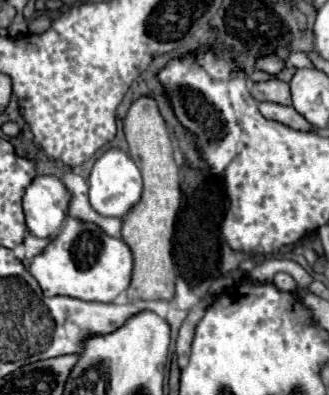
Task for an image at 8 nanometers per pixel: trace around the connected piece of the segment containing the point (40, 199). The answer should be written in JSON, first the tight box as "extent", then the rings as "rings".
{"extent":[23,176,71,238],"rings":[[[37,176],[25,188],[23,196],[23,212],[29,232],[39,238],[55,236],[63,226],[69,202],[71,192],[65,188],[59,176]]]}

